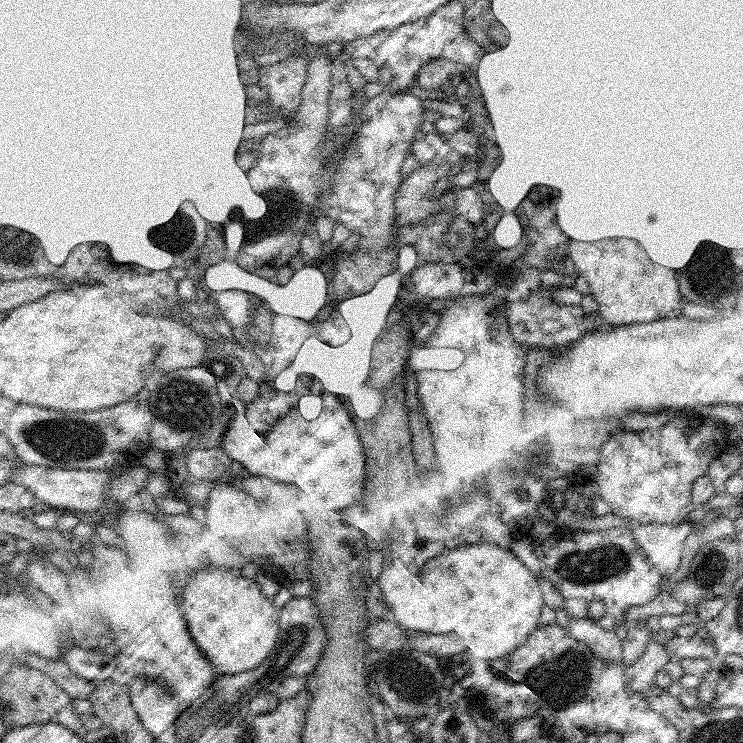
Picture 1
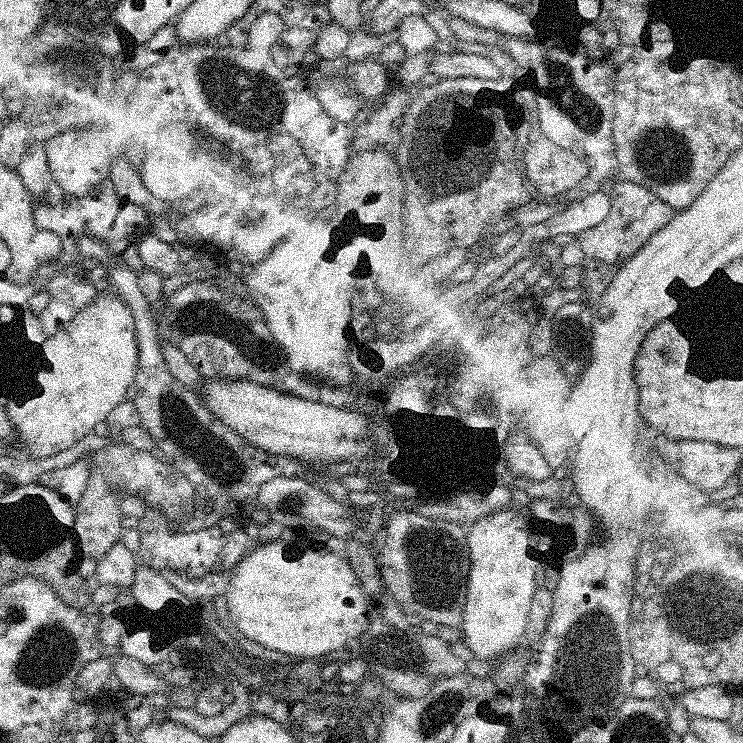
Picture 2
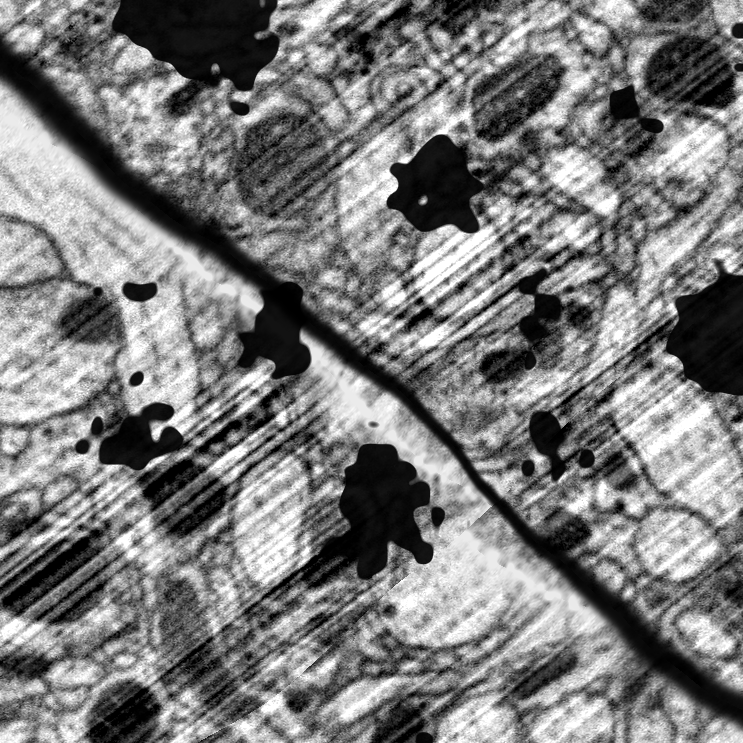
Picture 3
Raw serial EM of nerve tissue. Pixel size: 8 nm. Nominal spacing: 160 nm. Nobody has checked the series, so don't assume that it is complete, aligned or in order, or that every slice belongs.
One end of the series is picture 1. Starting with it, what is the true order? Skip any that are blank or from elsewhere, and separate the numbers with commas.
1, 2, 3

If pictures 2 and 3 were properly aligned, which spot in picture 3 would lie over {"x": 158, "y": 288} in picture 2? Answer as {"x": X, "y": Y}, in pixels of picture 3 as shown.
{"x": 604, "y": 288}

